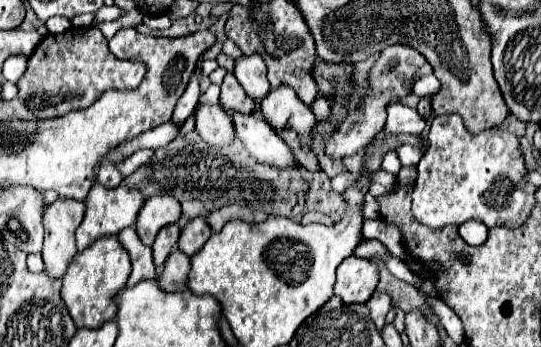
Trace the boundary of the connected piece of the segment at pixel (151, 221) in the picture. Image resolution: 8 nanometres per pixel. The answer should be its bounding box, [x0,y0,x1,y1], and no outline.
[135,196,181,246]

